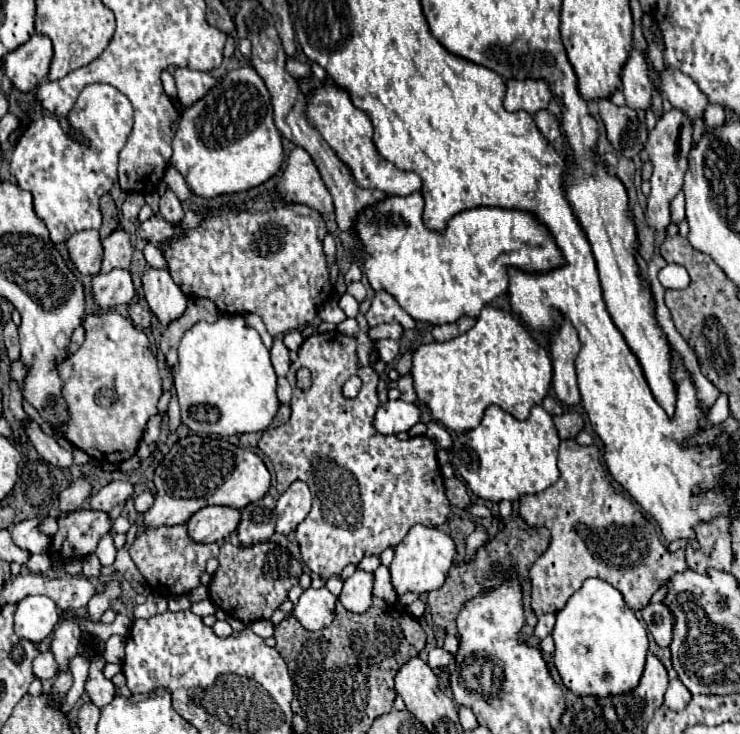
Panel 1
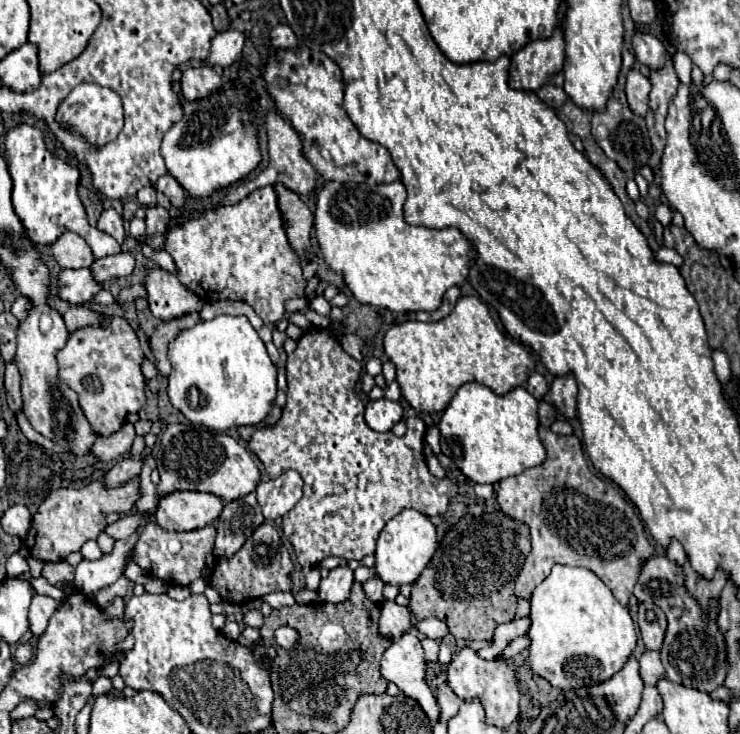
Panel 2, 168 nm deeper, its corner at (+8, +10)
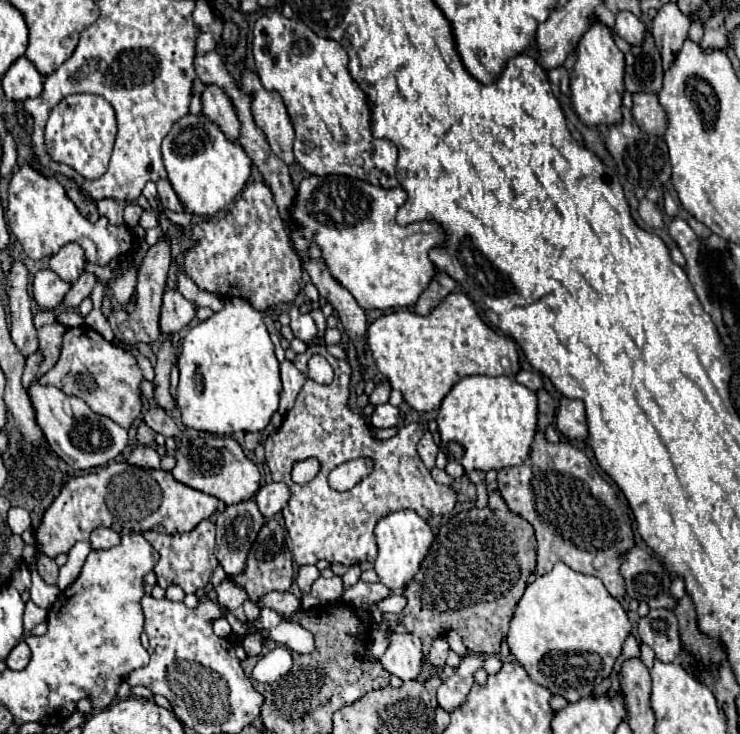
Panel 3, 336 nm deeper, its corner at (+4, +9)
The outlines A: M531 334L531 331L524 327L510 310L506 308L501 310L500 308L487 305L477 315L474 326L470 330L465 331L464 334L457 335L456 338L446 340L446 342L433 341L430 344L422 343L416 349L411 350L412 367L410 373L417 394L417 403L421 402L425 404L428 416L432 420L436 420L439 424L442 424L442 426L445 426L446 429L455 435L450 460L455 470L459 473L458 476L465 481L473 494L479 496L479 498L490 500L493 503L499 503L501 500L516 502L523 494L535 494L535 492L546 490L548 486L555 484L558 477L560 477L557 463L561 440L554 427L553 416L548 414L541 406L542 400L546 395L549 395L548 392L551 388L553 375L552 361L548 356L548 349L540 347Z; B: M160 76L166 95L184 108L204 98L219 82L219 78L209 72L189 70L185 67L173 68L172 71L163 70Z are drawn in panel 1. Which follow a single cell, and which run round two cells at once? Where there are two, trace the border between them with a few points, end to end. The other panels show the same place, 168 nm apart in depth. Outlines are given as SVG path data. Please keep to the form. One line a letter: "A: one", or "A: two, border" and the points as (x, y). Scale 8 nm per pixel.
A: two, border (540, 405), (534, 405), (524, 419), (518, 419), (492, 403), (474, 427), (455, 435)
B: two, border (172, 71), (177, 88), (176, 98), (178, 101)

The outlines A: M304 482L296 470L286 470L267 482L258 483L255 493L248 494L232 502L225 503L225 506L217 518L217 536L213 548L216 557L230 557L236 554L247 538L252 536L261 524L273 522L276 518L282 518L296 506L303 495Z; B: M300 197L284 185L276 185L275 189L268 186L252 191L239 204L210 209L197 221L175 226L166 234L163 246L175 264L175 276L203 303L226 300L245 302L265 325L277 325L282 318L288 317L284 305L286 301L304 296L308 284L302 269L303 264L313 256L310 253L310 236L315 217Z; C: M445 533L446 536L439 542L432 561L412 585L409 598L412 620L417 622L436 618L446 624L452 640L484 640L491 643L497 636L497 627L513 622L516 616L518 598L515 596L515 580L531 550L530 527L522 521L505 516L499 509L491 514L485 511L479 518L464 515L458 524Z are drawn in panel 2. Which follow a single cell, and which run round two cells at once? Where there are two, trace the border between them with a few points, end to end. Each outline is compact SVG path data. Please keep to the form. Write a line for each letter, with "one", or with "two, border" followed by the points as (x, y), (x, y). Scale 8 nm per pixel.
A: two, border (255, 493), (257, 504), (266, 521)
B: two, border (275, 189), (276, 202), (284, 221), (287, 240), (304, 262)
C: one

